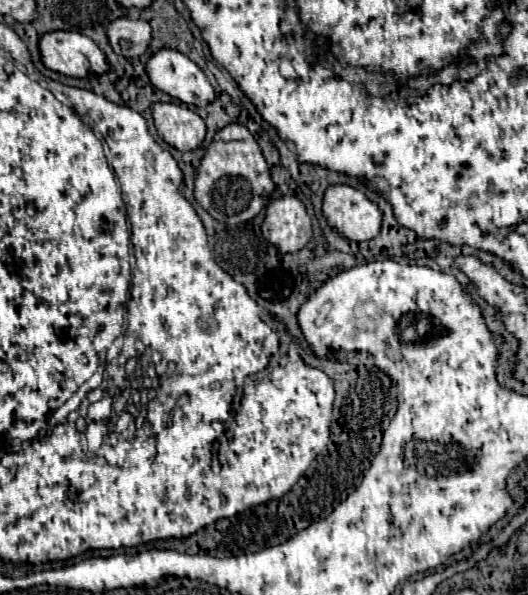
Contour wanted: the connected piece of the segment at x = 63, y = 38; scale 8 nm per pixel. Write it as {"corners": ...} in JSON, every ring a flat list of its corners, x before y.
{"corners":[[50,32,40,40,42,62,64,76,86,78,100,76,110,70,106,62,106,54,98,48,98,44,78,32]]}

